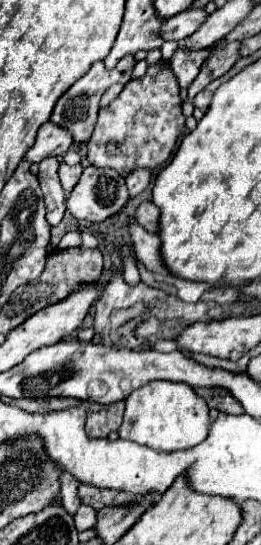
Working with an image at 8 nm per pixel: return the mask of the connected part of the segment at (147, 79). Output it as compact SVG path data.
M152 65L146 75L126 83L124 91L98 113L98 123L86 143L86 159L94 167L110 167L128 175L136 167L158 169L174 151L178 137L184 133L180 89L170 65Z

